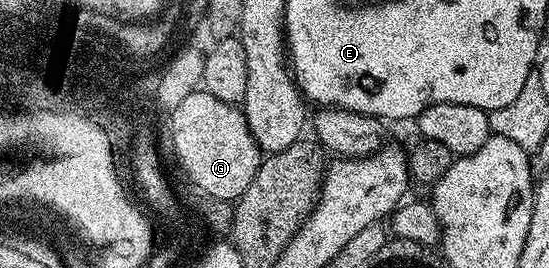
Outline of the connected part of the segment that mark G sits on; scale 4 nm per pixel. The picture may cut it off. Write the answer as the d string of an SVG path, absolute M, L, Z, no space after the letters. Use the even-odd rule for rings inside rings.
M208 91L189 93L190 98L175 112L175 141L183 157L187 172L199 187L210 191L215 201L234 201L249 189L257 177L261 152L242 110L236 104L217 101Z

